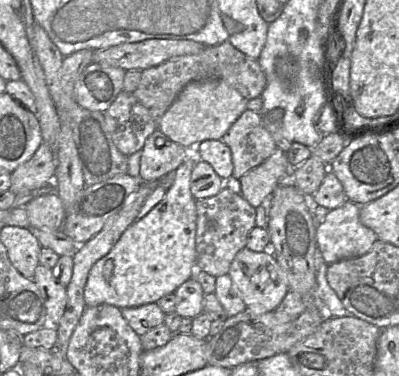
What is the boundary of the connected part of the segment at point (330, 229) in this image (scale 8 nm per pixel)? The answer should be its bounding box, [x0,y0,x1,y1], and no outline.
[316,201,378,264]

